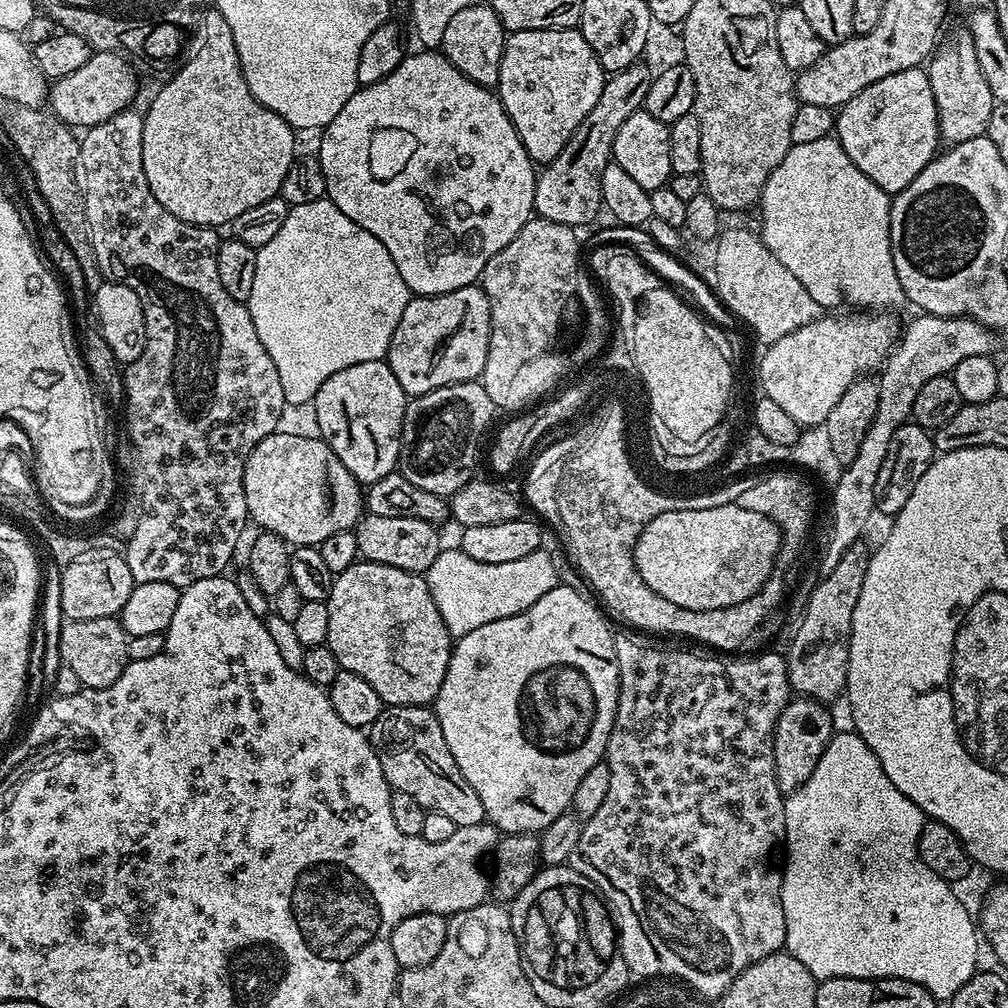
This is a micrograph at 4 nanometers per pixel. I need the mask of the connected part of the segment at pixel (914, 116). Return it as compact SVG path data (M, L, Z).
M923 67L907 68L898 74L878 78L878 82L854 94L854 98L835 113L834 136L842 150L850 154L850 162L854 162L854 166L858 166L858 170L862 170L862 174L866 174L866 178L873 180L883 192L895 194L910 186L910 182L914 182L914 178L918 178L920 171L937 155L936 144L941 143L938 110L927 71Z

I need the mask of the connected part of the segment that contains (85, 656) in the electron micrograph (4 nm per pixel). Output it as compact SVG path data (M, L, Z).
M115 616L86 618L85 620L64 620L60 628L60 664L70 666L78 674L81 687L104 689L122 674L128 663L128 631L120 625Z

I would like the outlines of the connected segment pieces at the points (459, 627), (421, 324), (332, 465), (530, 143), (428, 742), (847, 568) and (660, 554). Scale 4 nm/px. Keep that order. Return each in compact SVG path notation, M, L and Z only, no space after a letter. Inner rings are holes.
M445 547L428 567L426 579L428 589L446 622L446 630L452 637L459 638L502 618L510 618L538 602L542 594L555 588L558 583L556 564L541 550L526 554L514 562L477 562L470 554L460 551L459 547Z
M471 284L437 296L413 295L406 310L402 310L402 318L398 318L398 326L394 330L394 338L390 338L386 359L390 370L394 370L394 378L398 378L402 390L410 398L415 398L442 386L461 384L467 380L479 381L484 374L489 346L490 302L483 288Z
M277 430L271 432L246 458L244 467L244 493L248 507L249 521L257 529L278 534L290 546L310 544L318 546L330 534L338 534L338 530L355 529L366 508L366 496L362 485L338 462L338 454L330 450L325 440L319 435L299 436L296 432Z
M579 27L574 28L555 28L554 30L522 30L521 32L511 33L504 41L504 53L502 54L502 62L500 63L500 82L498 85L498 95L502 106L506 110L506 114L510 118L510 122L518 130L518 134L522 138L522 142L526 146L526 150L530 154L530 158L540 166L549 164L558 153L562 150L562 146L566 146L566 142L574 134L574 130L578 130L578 126L582 122L582 118L586 118L586 114L590 114L590 110L594 110L594 102L598 102L598 98L602 94L602 86L606 79L606 73L602 65L598 62L598 58L594 54L594 50L590 50L590 42L586 42L586 38L582 38Z
M394 704L385 706L367 729L368 741L382 762L382 774L393 792L411 794L425 812L446 814L457 828L478 826L485 823L482 798L478 798L474 786L462 778L446 738L442 738L442 726L435 711L428 706L414 704Z
M857 542L847 548L834 570L823 577L825 580L808 596L808 605L804 608L804 617L800 625L795 626L793 642L786 657L788 662L788 686L793 693L809 700L829 702L843 693L848 686L848 659L850 658L850 630L854 626L854 606L858 606L858 594L862 594L862 578L866 578L869 549Z
M734 503L704 510L674 510L658 514L636 540L633 558L636 573L654 594L666 598L666 602L674 606L682 606L686 612L701 612L741 604L753 596L775 568L780 544L780 527L769 516Z

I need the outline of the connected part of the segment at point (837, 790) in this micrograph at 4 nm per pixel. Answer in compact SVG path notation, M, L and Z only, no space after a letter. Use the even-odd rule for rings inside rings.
M847 730L848 732L837 731L832 737L832 741L826 746L826 750L818 758L818 766L814 766L814 774L810 774L810 778L806 778L806 782L802 782L802 786L798 786L798 790L787 793L784 802L784 834L783 843L788 843L788 857L784 860L784 876L779 877L780 881L780 897L782 898L782 910L786 914L786 938L784 939L787 951L791 952L794 958L798 958L798 962L802 962L802 966L806 966L806 970L810 970L810 974L815 976L817 981L829 980L830 978L838 978L845 976L846 978L862 978L863 980L885 980L886 978L898 978L906 982L914 982L918 986L922 986L926 990L930 990L932 997L937 1002L948 1002L954 994L958 994L958 990L962 990L962 986L966 986L966 982L970 982L970 978L978 970L976 959L980 956L980 944L982 948L982 940L978 935L978 924L968 913L966 905L960 901L960 896L955 892L953 885L949 881L938 878L938 874L934 874L934 870L930 870L930 866L926 866L926 862L922 862L920 851L916 848L916 843L920 840L920 831L926 819L923 812L918 806L914 806L914 802L910 802L910 798L906 798L906 794L902 794L902 790L898 790L898 786L894 786L894 782L890 782L890 778L886 778L886 770L882 770L882 762L878 762L878 758L874 758L874 750L870 750L870 746L866 746L866 742L862 742L862 738L855 730Z

